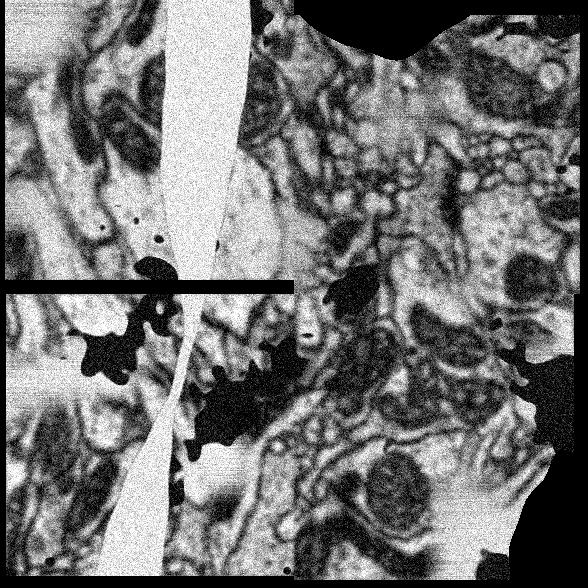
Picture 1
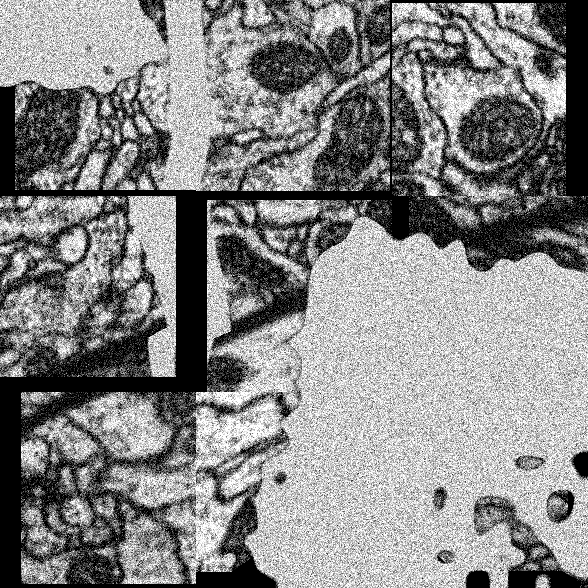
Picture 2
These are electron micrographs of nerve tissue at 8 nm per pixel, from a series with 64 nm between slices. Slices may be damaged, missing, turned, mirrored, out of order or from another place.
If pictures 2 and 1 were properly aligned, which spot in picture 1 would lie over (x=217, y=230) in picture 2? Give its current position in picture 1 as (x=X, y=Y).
(x=382, y=201)

